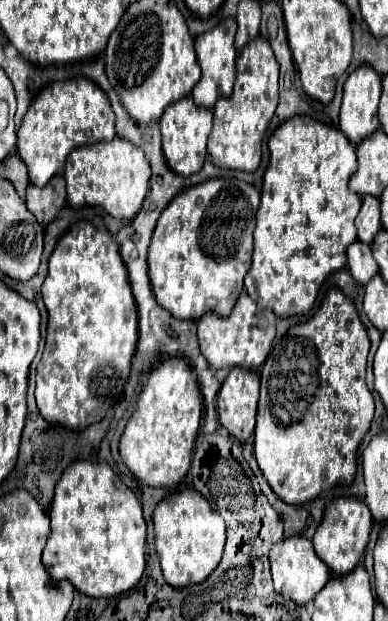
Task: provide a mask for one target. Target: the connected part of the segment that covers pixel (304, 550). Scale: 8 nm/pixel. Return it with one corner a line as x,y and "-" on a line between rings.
291,535
291,537
285,537
279,543
275,543
273,549
269,551
269,565
271,565
275,591
291,597
299,605
313,601
313,597
325,587
325,583
331,577
327,563
317,557
311,539
301,537
301,535

